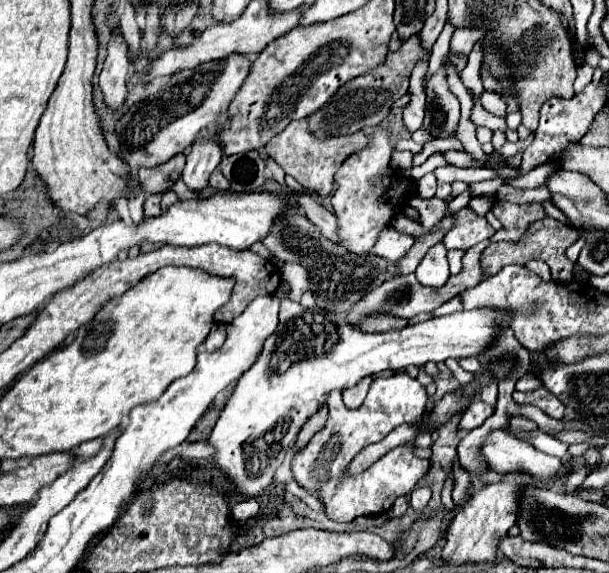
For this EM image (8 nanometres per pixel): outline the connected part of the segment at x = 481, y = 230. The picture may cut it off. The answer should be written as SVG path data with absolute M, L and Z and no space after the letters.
M463 208L455 214L455 226L443 238L447 250L469 250L477 242L491 238L491 224L479 218L471 208Z

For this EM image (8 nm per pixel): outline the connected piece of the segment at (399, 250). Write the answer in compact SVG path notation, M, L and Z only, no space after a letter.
M387 228L387 232L379 236L379 244L375 244L373 252L391 262L399 262L401 258L405 258L405 254L411 250L413 244L415 244L413 236L405 236L395 228Z

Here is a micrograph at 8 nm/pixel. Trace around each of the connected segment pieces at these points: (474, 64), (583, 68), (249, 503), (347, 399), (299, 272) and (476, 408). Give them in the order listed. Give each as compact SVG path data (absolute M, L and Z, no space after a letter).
M473 46L473 52L469 54L469 60L467 60L467 66L463 68L461 72L461 78L463 78L463 84L467 88L471 88L477 96L483 92L483 80L481 80L481 74L479 74L479 68L481 68L481 60L483 60L483 54L481 54L481 46Z
M585 62L578 66L577 78L574 83L574 90L576 94L581 92L588 84L591 83L593 72L593 67Z
M245 500L245 502L239 502L237 506L233 506L231 508L231 516L233 516L233 520L247 520L247 518L251 518L251 516L255 516L257 514L257 500Z
M367 376L355 386L355 390L351 392L343 392L343 402L347 408L359 408L367 396L367 390L369 390L369 384L372 383L373 378Z
M285 264L281 272L283 280L291 286L291 298L299 300L307 290L307 272L303 272L303 268L299 268L297 264Z
M475 400L475 402L461 414L459 430L473 430L473 428L481 426L491 414L493 414L493 408L491 408L491 406L483 404L481 400Z

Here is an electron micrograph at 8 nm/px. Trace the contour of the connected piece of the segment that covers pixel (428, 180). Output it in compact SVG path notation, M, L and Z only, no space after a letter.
M425 174L417 184L419 184L419 196L433 196L435 194L437 180L433 174Z

